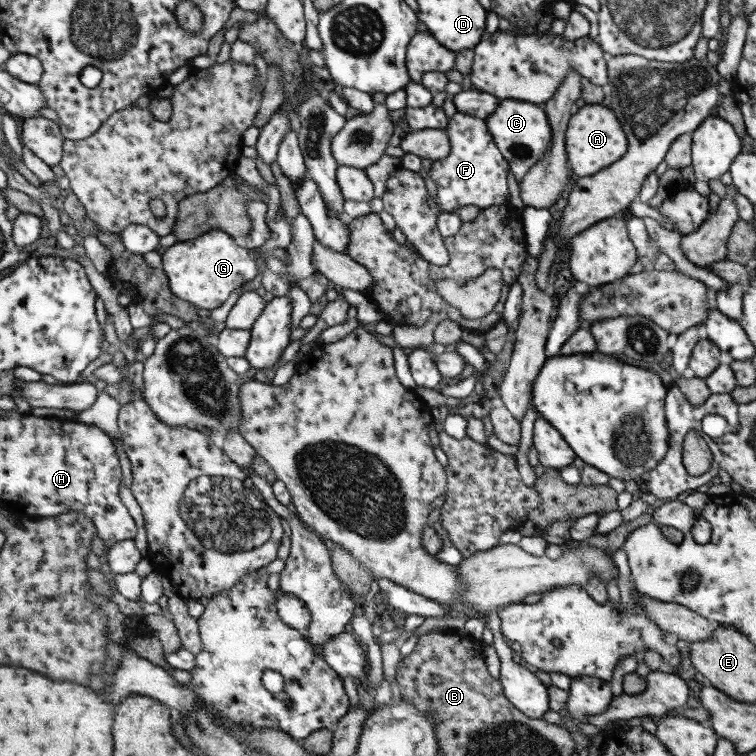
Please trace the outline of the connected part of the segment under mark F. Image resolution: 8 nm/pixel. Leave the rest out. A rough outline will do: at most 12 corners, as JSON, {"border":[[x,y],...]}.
{"border":[[456,112],[422,172],[440,208],[507,207],[509,166],[484,120]]}

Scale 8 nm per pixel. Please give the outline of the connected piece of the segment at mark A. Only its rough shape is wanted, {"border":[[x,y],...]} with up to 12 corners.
{"border":[[574,109],[565,132],[571,171],[592,176],[627,150],[613,112]]}

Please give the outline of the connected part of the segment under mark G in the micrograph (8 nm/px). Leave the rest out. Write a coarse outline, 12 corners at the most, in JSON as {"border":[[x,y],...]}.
{"border":[[225,232],[170,245],[173,296],[211,310],[257,275]]}

